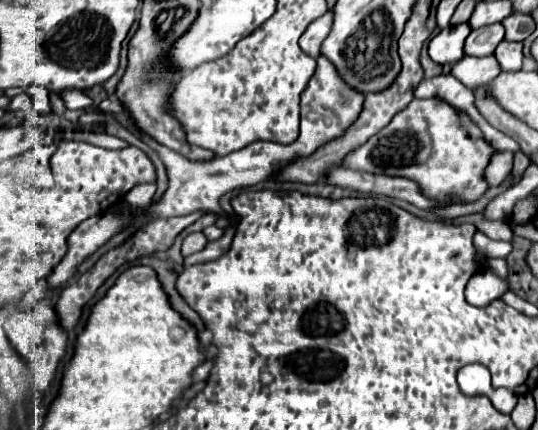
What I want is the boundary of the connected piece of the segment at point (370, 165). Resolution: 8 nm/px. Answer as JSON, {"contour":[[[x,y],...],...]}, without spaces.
{"contour":[[[413,99],[387,127],[347,153],[339,167],[413,179],[435,203],[447,203],[449,199],[473,203],[487,189],[483,169],[493,151],[465,111],[451,107],[443,99]]]}

